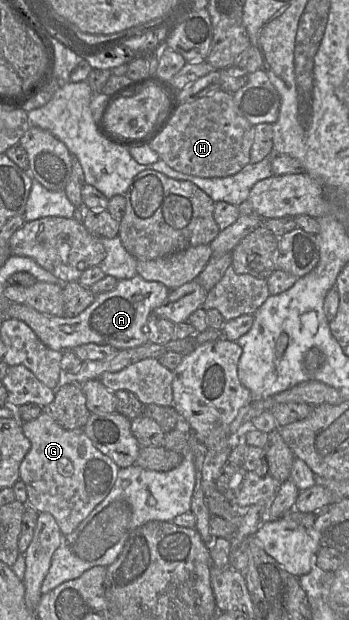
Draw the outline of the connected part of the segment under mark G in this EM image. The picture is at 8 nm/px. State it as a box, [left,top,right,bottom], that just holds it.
[19,410,120,535]

